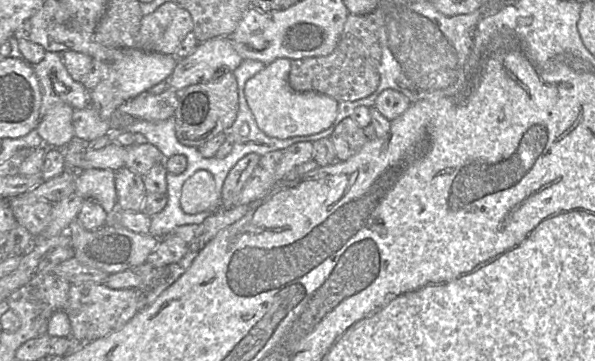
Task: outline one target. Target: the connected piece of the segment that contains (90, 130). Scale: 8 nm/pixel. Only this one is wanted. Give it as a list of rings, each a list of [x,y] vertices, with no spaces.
[[[92,104],[81,110],[74,110],[72,125],[75,138],[87,142],[111,133],[110,122],[102,120],[99,107]]]

